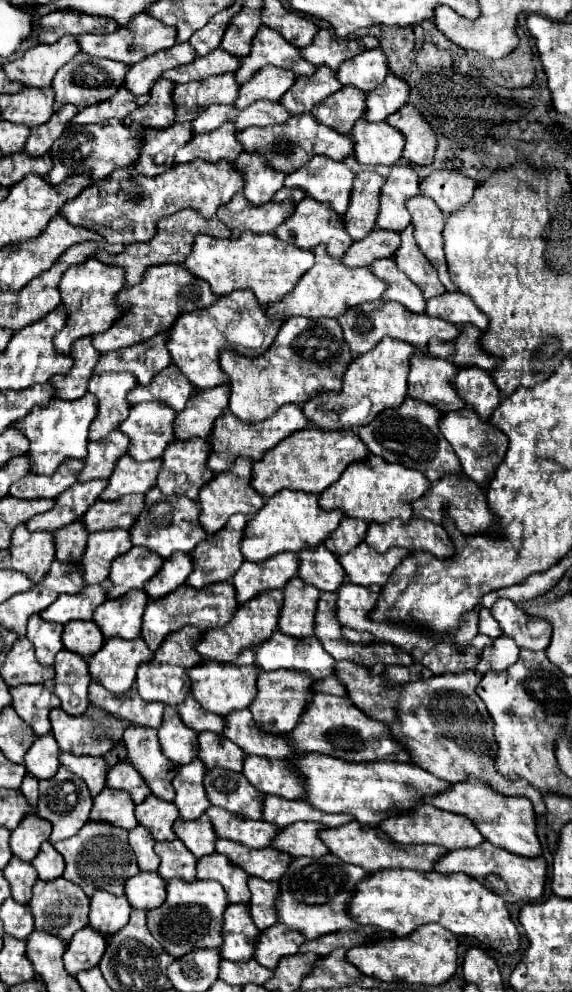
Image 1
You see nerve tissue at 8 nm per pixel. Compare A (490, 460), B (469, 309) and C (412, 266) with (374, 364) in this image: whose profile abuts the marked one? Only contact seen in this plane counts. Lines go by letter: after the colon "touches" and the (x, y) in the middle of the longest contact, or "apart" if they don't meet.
A: apart
B: apart
C: apart

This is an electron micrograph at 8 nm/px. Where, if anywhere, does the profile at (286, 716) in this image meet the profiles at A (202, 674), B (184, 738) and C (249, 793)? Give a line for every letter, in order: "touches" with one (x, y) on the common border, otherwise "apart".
A: touches (256, 690)
B: apart
C: apart

